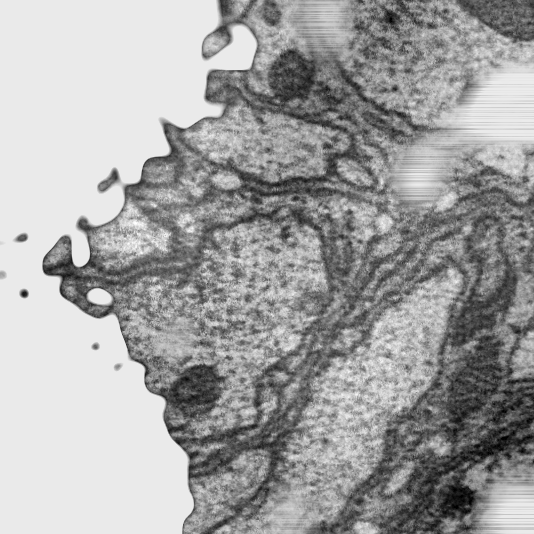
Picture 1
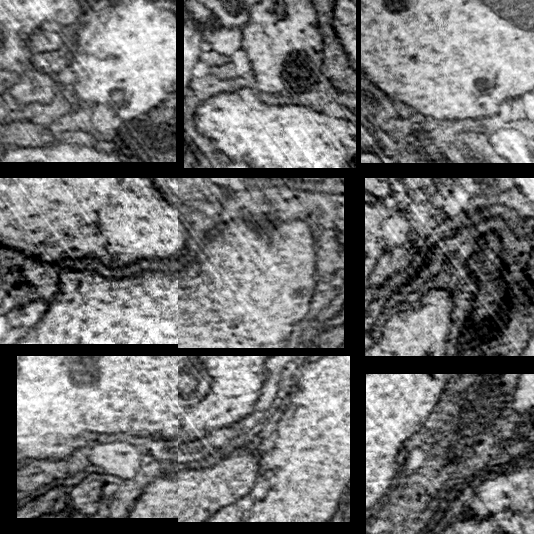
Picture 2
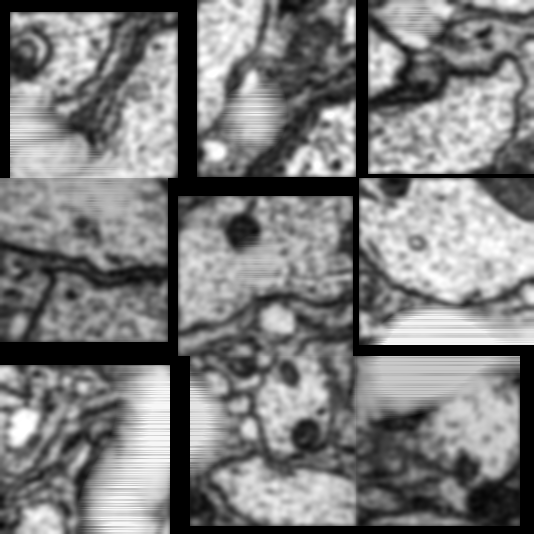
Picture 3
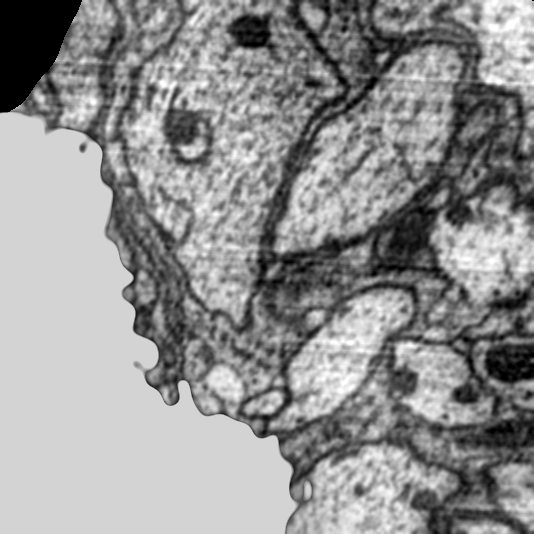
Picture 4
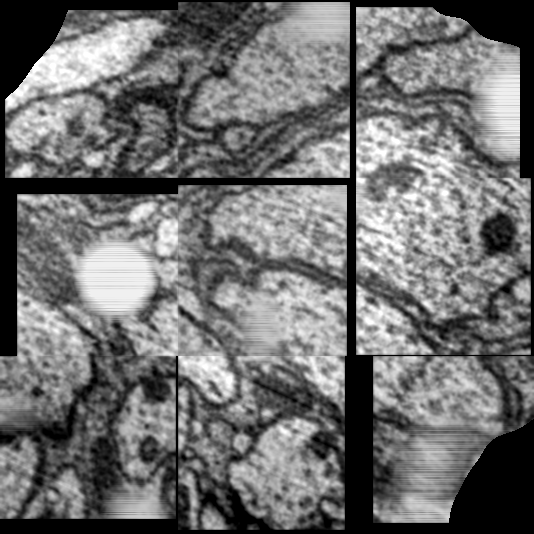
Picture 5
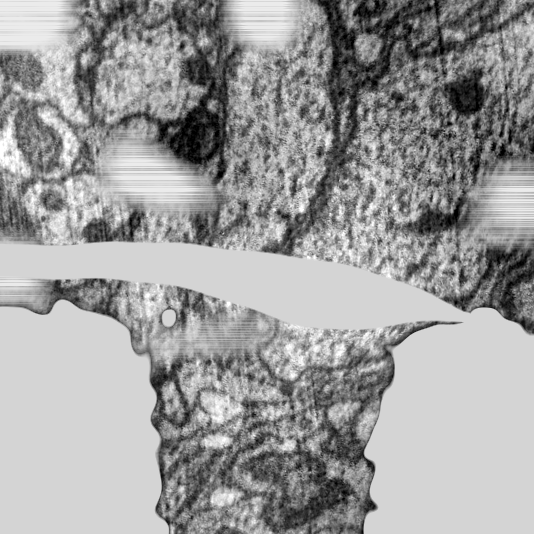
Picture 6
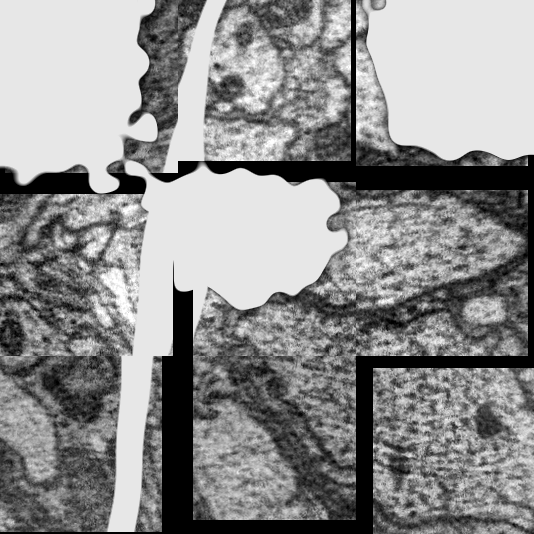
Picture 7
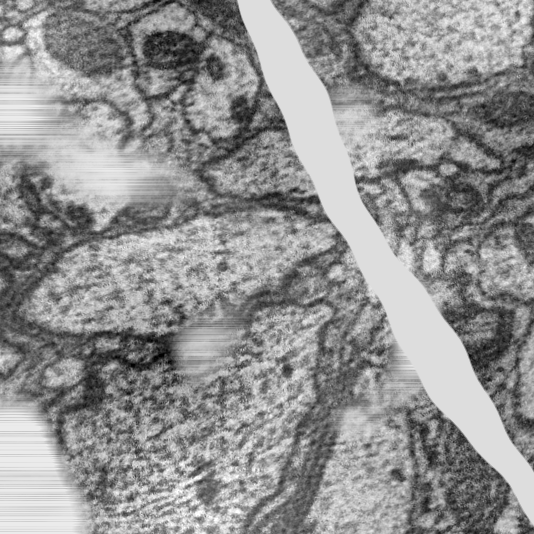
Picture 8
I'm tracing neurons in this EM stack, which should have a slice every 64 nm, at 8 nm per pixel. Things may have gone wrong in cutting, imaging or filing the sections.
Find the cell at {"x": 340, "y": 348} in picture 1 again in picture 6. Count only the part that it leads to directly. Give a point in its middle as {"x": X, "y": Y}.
{"x": 339, "y": 415}

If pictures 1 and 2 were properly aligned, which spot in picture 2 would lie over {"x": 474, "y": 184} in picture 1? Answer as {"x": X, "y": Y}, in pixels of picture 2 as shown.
{"x": 483, "y": 184}

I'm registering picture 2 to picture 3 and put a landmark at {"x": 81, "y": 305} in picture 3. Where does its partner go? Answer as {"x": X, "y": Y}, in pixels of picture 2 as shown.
{"x": 91, "y": 307}

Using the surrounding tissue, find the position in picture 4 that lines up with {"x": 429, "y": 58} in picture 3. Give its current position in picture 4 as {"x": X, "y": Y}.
{"x": 304, "y": 256}

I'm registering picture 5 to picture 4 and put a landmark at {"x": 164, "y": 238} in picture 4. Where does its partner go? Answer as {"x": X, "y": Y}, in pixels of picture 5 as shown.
{"x": 284, "y": 163}

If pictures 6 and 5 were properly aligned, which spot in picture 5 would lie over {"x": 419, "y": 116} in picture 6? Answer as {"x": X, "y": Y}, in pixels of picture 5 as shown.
{"x": 456, "y": 251}

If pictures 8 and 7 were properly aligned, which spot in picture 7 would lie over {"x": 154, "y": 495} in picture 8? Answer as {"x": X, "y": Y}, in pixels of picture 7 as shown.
{"x": 446, "y": 456}

